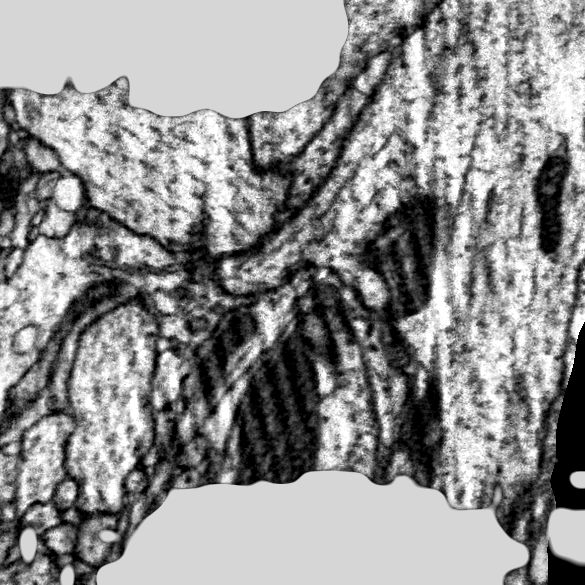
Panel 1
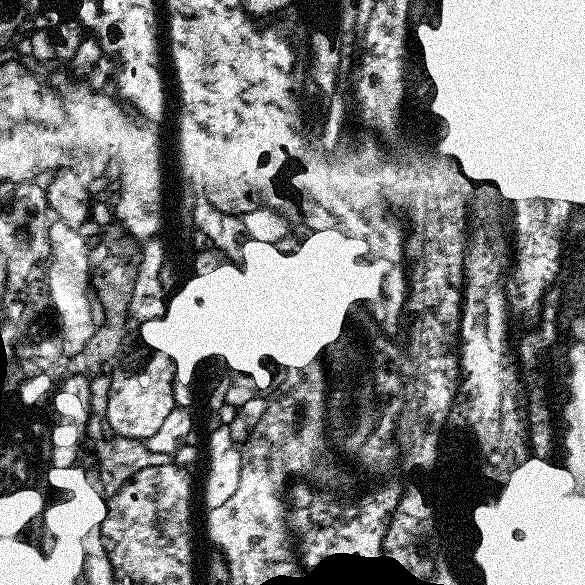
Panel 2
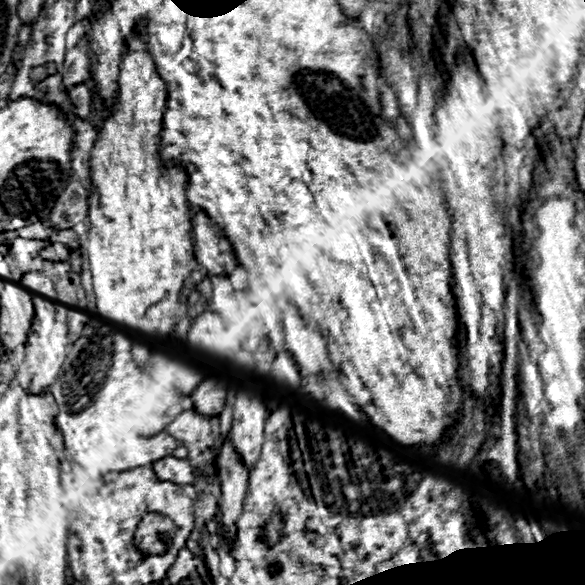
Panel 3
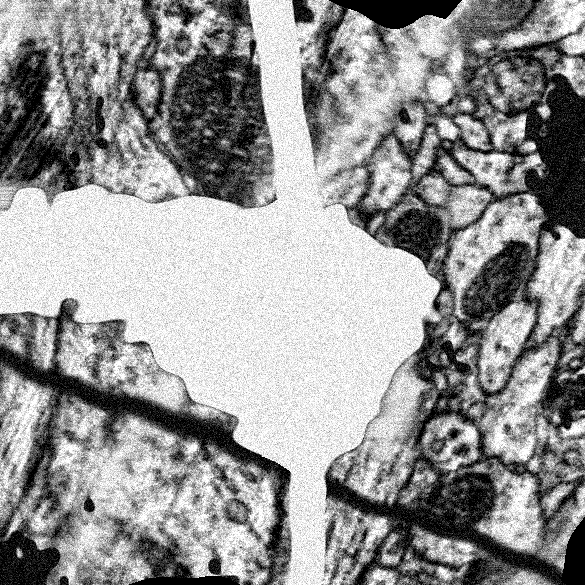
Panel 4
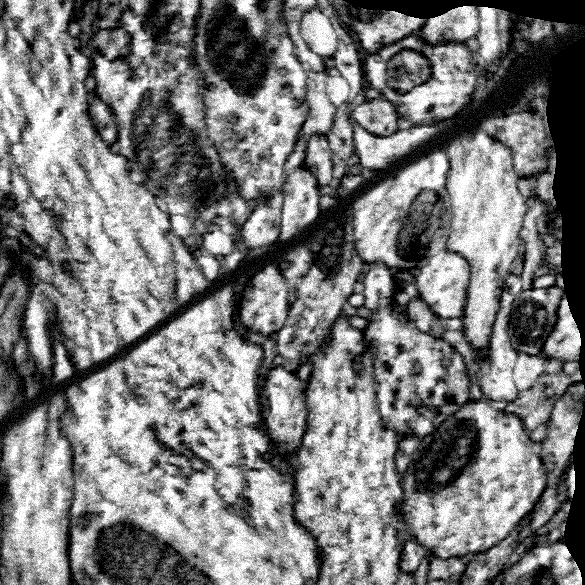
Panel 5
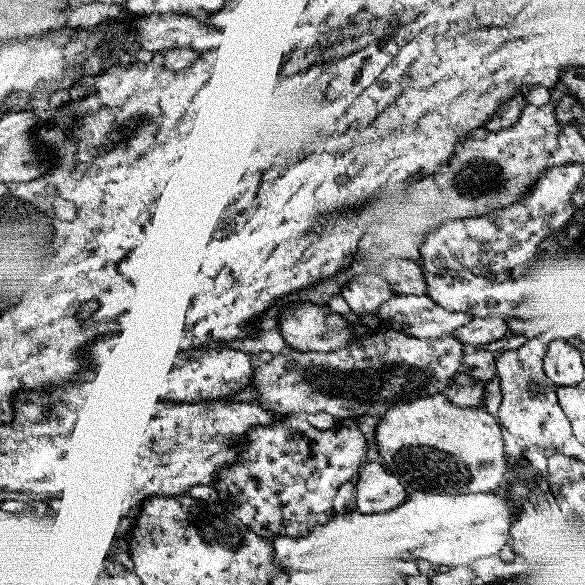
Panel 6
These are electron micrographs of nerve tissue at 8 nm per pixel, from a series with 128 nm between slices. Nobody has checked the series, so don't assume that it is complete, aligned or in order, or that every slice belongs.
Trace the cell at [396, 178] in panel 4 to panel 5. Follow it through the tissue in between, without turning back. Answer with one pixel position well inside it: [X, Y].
[300, 214]

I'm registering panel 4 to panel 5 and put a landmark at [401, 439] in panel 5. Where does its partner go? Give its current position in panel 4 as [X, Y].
[402, 488]

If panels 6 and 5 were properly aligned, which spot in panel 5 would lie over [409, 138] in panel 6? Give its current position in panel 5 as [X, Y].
[114, 204]

